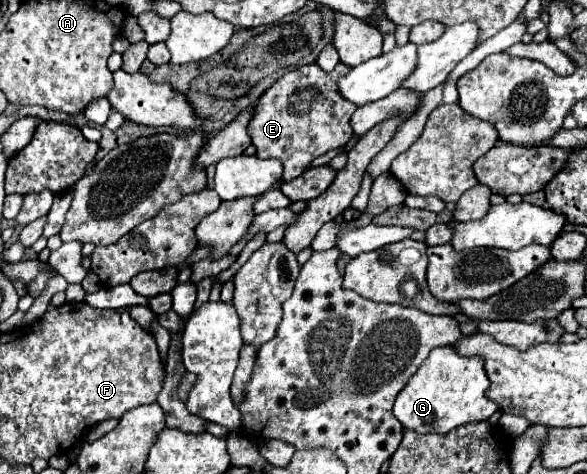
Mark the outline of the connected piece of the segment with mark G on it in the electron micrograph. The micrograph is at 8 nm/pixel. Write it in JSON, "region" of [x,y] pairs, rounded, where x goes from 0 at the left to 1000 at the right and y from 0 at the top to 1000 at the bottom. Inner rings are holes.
{"region":[[[765,728],[744,732],[731,745],[710,787],[680,825],[670,854],[670,871],[690,905],[755,918],[782,897],[830,888],[850,863],[847,850],[826,838],[830,816],[833,800],[816,753],[785,753]]]}

